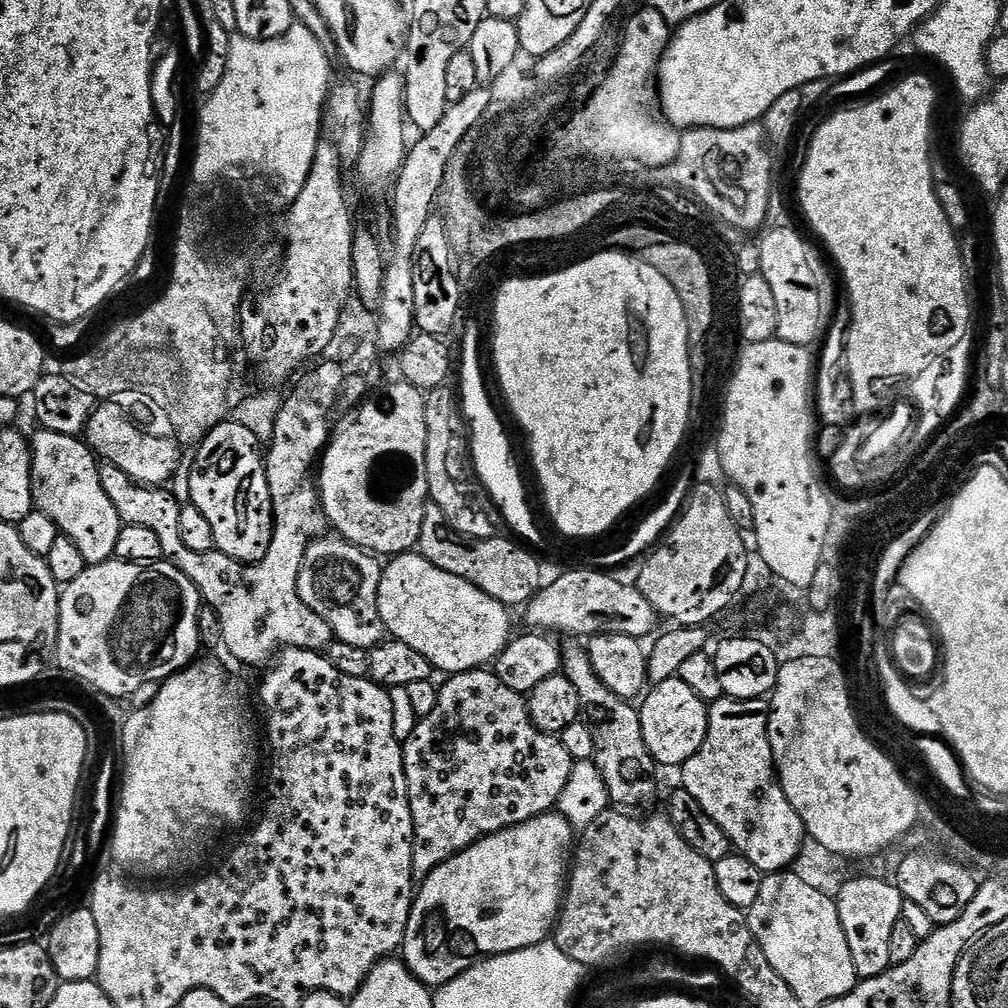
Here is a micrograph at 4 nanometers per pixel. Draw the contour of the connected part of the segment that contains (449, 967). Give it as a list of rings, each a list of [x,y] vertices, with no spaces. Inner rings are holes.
[[[553,810],[518,826],[492,832],[454,858],[442,862],[442,866],[434,869],[415,889],[402,945],[404,963],[423,984],[439,986],[473,968],[477,958],[501,956],[549,939],[566,895],[566,865],[573,844],[574,830],[570,822]]]

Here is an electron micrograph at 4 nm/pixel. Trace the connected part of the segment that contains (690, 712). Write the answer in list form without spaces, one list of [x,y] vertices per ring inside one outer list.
[[[671,676],[666,678],[666,682],[651,685],[643,700],[644,705],[641,703],[638,711],[642,722],[642,738],[646,738],[646,750],[650,750],[657,765],[665,764],[668,768],[679,769],[690,758],[694,758],[694,754],[698,754],[702,742],[706,742],[709,705],[702,698],[698,698],[698,694],[694,694],[694,690],[690,690],[690,686],[686,686],[686,682],[682,682],[679,676]]]

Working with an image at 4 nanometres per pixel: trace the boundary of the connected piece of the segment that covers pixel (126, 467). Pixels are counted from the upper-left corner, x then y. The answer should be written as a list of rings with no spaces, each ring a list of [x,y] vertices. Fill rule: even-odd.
[[[102,402],[92,411],[90,422],[84,427],[83,439],[105,465],[122,470],[122,474],[140,484],[164,486],[179,470],[182,451],[175,439],[165,436],[147,436],[138,425],[131,424],[124,417],[124,408],[120,402]]]

